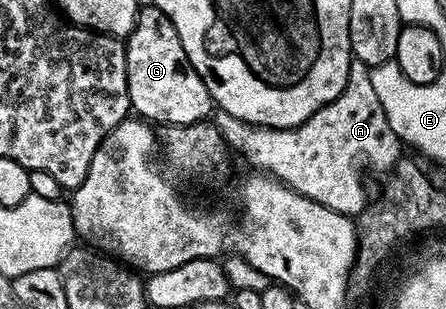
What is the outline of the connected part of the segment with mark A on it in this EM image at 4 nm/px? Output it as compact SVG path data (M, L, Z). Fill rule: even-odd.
M353 61L346 88L333 102L314 112L314 116L310 116L310 120L306 120L301 126L289 130L275 130L269 126L255 126L246 120L238 120L238 116L230 116L223 112L215 115L214 124L224 141L235 153L237 150L252 165L253 171L278 178L291 190L297 190L302 196L331 210L337 210L340 214L359 216L366 209L360 165L363 162L381 162L385 168L388 168L399 162L402 157L400 151L402 143L394 128L390 128L390 120L386 120L386 112L382 112L382 103L374 92L374 84L370 84L369 69L366 64Z

